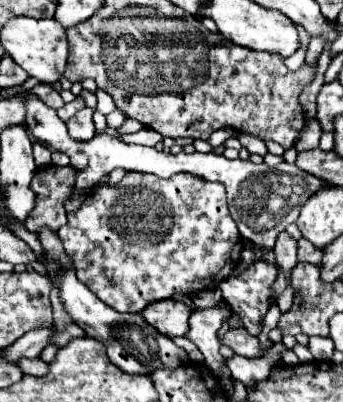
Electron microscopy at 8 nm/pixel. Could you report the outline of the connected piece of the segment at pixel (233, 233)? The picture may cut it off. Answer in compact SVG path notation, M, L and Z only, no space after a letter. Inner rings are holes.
M126 173L116 187L98 187L86 197L78 211L68 213L68 223L58 229L58 237L74 263L76 277L104 303L126 313L142 313L150 303L174 295L216 289L222 279L232 275L228 269L238 265L242 249L238 227L228 211L224 185L190 173L178 173L170 179L160 179L152 173ZM142 189L160 197L140 197Z

